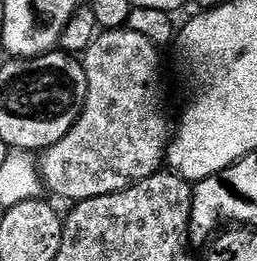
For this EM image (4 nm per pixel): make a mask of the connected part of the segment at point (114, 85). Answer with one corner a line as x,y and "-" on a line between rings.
124,26
100,31
95,41
81,53
87,83
85,106
73,130
69,130
61,142
46,149
38,161
39,176
48,193
52,192
70,202
101,198
105,194
117,194
164,167
173,124
167,121
167,112
163,109
163,88
159,85
159,52
157,45
145,38
145,34

